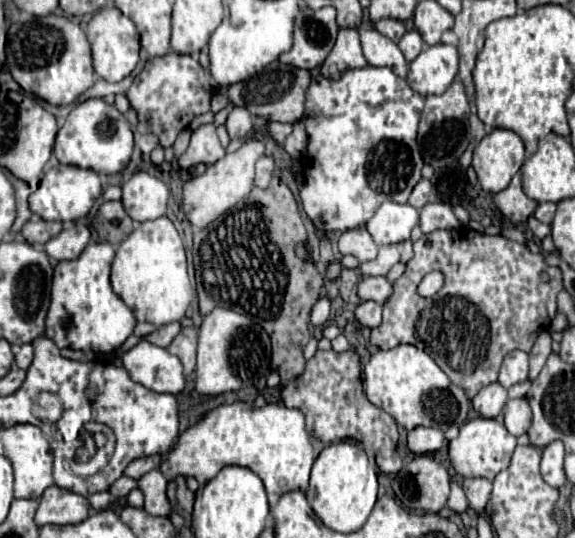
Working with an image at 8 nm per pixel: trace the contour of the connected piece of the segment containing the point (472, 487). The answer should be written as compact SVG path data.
M473 477L473 479L465 479L463 481L463 491L469 499L469 507L475 509L477 513L481 513L491 497L491 481L483 479L483 477Z

